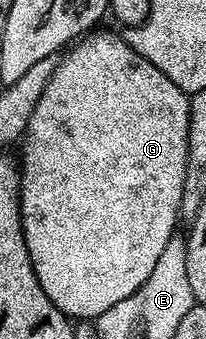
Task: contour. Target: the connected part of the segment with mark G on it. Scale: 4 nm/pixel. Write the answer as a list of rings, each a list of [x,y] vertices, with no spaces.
[[[99,30],[91,31],[85,38],[79,39],[77,43],[59,59],[52,78],[48,78],[48,86],[44,86],[44,94],[40,94],[40,102],[36,102],[36,110],[32,110],[32,118],[26,127],[26,134],[20,141],[20,149],[22,148],[20,171],[22,177],[20,178],[20,198],[18,201],[20,202],[20,214],[22,215],[24,242],[28,246],[30,261],[36,270],[36,278],[40,282],[44,294],[48,294],[48,298],[52,298],[52,302],[67,318],[73,318],[78,322],[93,321],[96,316],[103,314],[104,310],[111,309],[112,306],[115,306],[116,302],[121,302],[124,298],[128,298],[129,295],[132,295],[141,287],[145,280],[149,278],[149,275],[152,274],[153,266],[159,261],[160,254],[163,253],[164,246],[168,243],[168,238],[172,236],[180,224],[180,217],[178,215],[178,211],[180,210],[180,190],[184,190],[184,174],[186,173],[186,159],[188,158],[190,96],[182,92],[180,86],[176,86],[176,82],[172,82],[172,78],[164,78],[164,74],[160,74],[160,70],[156,70],[156,66],[152,66],[152,62],[148,62],[148,58],[140,58],[140,54],[136,54],[136,50],[132,50],[132,46],[128,46],[128,42],[119,35],[119,33],[117,36],[114,32],[98,31]]]

